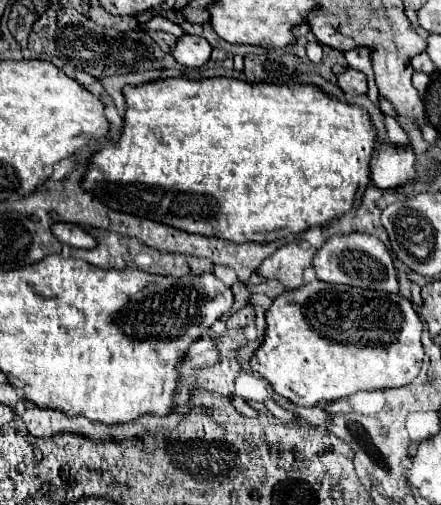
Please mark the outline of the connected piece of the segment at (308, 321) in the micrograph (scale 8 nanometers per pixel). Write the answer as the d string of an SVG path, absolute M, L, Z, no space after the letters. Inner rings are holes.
M312 281L300 289L284 291L282 295L278 295L272 307L266 311L266 321L266 339L250 361L252 369L266 381L270 381L276 393L284 395L300 407L330 403L358 391L402 387L412 383L422 367L422 323L418 313L414 311L412 301L402 297L400 293Z

